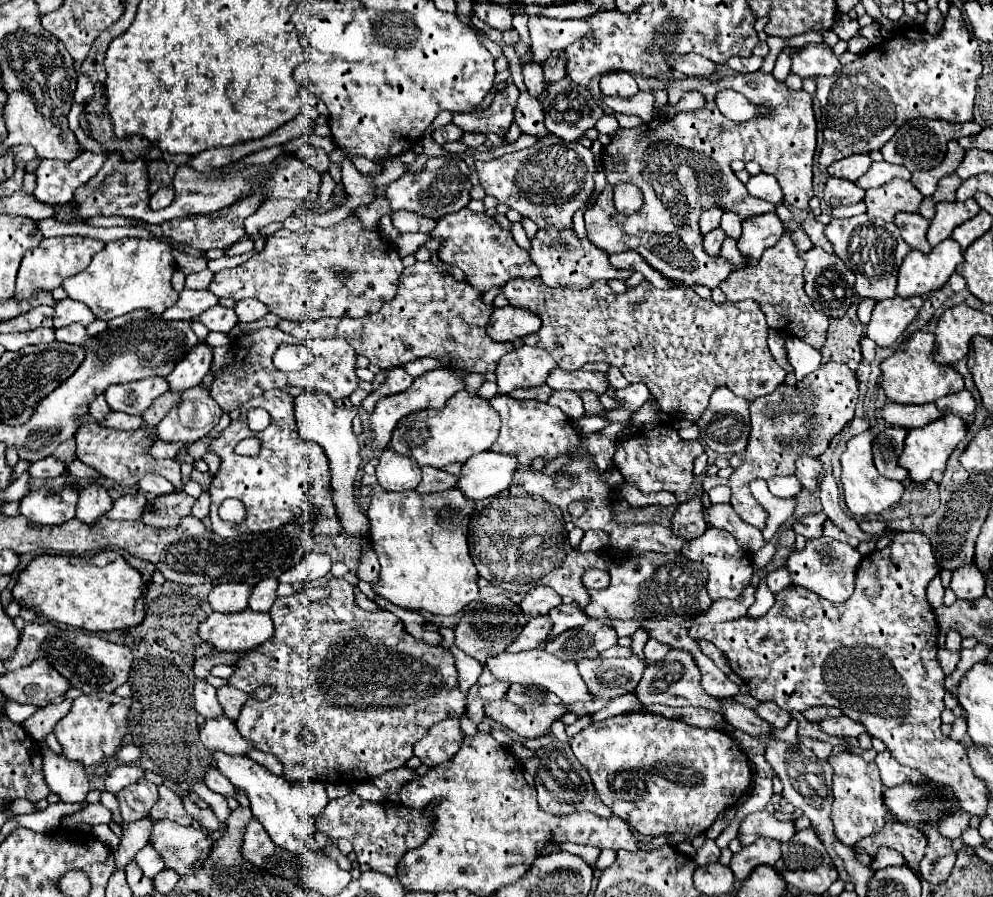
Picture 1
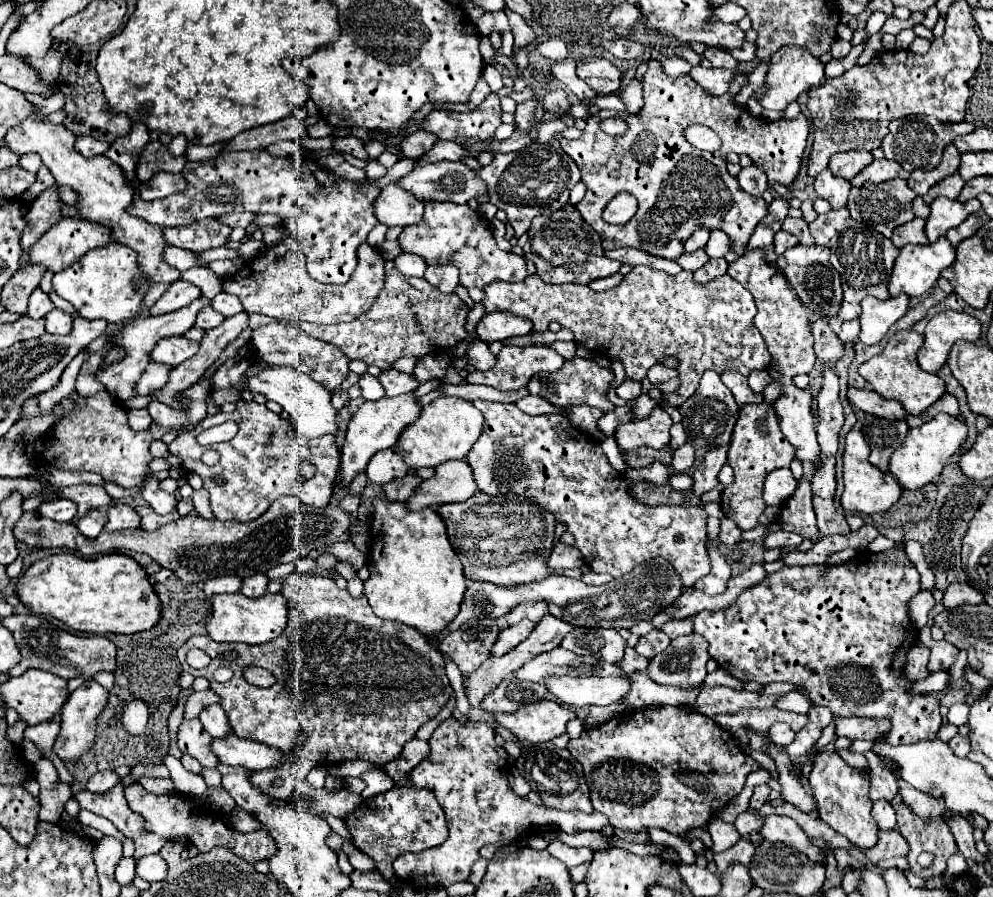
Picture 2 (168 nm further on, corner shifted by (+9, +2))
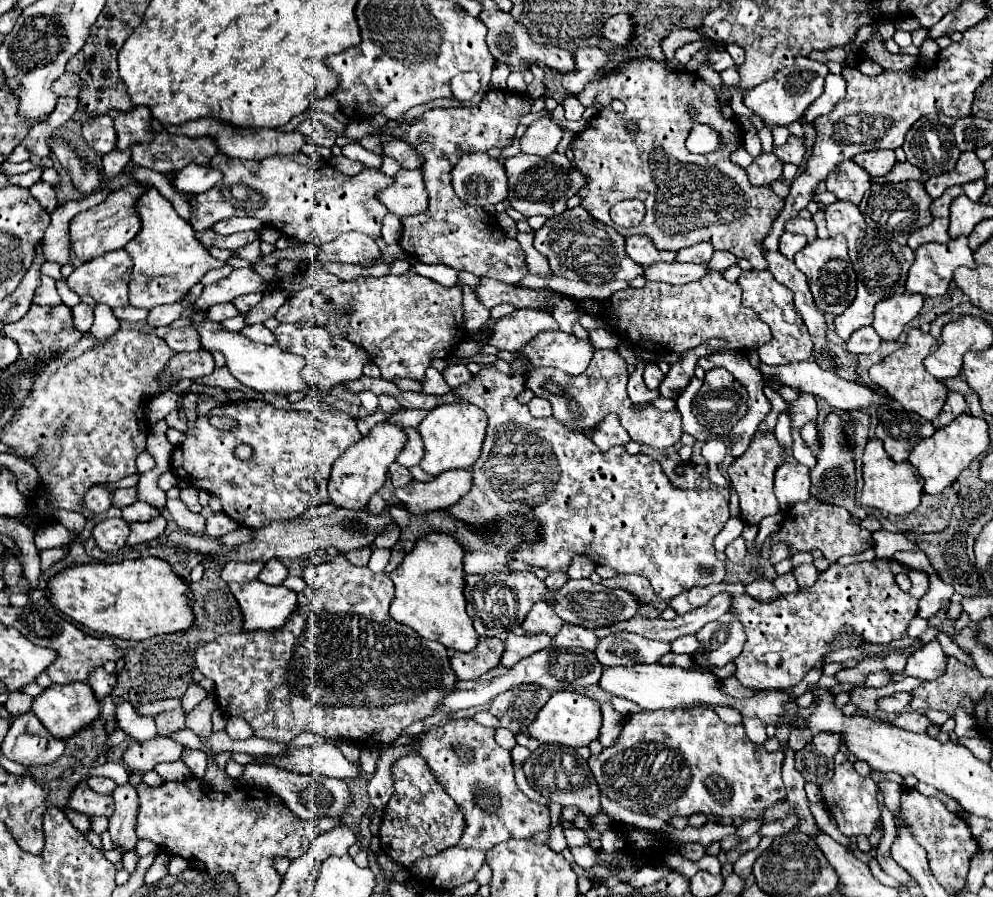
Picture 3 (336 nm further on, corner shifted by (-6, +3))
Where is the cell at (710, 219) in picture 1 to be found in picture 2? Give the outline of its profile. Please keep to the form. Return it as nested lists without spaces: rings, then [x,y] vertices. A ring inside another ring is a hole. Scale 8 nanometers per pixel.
[[[705,226],[697,228],[697,230],[691,234],[691,238],[685,242],[685,252],[695,252],[697,248],[705,246],[707,240],[709,240],[709,228],[705,228]]]

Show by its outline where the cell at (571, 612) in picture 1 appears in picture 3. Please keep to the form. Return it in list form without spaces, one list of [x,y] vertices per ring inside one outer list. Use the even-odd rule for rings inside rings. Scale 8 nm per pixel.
[[[564,623],[560,633],[554,637],[554,645],[560,649],[584,649],[584,651],[594,653],[598,639],[592,631],[588,631],[584,627],[572,627],[572,625]]]

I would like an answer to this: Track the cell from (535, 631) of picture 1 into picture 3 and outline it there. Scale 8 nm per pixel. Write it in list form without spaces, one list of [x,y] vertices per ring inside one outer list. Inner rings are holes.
[[[508,635],[506,639],[506,647],[504,647],[504,667],[514,667],[518,661],[522,661],[524,657],[540,651],[540,649],[546,649],[550,647],[552,643],[552,637],[550,635],[536,635],[536,637],[526,637],[526,635]]]

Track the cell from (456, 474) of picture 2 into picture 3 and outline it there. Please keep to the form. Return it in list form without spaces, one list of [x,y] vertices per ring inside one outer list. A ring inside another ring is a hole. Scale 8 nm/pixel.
[[[466,469],[444,471],[430,483],[410,481],[406,487],[396,489],[394,497],[398,503],[402,503],[402,507],[406,507],[408,513],[424,515],[458,503],[458,499],[468,493],[470,483],[472,483],[472,473]]]

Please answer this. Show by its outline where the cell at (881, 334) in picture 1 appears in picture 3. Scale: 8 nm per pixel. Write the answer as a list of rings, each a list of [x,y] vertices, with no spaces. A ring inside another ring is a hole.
[[[898,295],[888,297],[876,303],[874,307],[874,323],[872,327],[884,341],[896,341],[906,323],[910,323],[922,309],[922,295]]]

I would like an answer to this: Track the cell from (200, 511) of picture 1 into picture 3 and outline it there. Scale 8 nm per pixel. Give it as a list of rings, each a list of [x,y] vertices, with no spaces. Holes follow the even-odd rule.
[[[184,487],[182,491],[180,491],[180,501],[188,507],[188,511],[192,511],[192,513],[200,513],[200,503],[198,503],[198,491],[196,489],[192,489],[192,487]]]

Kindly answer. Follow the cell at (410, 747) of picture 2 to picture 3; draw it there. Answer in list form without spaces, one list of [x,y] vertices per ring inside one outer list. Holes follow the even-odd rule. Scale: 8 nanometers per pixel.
[[[418,755],[400,757],[392,766],[394,793],[384,809],[380,827],[382,851],[398,865],[412,867],[424,855],[436,855],[460,841],[464,831],[464,815],[446,791],[436,783],[424,759]]]

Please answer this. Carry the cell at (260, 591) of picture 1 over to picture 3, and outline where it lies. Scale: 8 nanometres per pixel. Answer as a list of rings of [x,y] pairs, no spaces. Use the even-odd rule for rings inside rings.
[[[270,559],[262,569],[262,573],[258,575],[258,579],[268,585],[280,585],[286,577],[288,577],[288,567],[280,559]]]

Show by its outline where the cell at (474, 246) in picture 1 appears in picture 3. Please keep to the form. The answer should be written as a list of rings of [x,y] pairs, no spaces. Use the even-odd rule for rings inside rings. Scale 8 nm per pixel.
[[[490,89],[480,105],[476,107],[450,107],[450,109],[430,109],[424,115],[408,121],[400,121],[390,135],[402,139],[422,159],[422,177],[428,191],[428,209],[418,215],[402,217],[402,237],[400,247],[414,259],[422,263],[442,263],[456,271],[470,271],[476,277],[496,277],[502,283],[518,283],[528,275],[524,263],[524,251],[516,239],[502,233],[494,215],[484,213],[480,207],[466,205],[460,201],[452,189],[452,167],[462,157],[462,153],[488,151],[492,147],[510,147],[516,135],[520,119],[530,113],[532,99],[528,95],[518,95],[510,91]]]

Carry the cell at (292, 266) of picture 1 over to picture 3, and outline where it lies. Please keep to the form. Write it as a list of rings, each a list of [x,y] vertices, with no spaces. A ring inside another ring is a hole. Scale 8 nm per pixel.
[[[344,233],[340,241],[326,243],[320,253],[320,261],[340,261],[340,263],[360,263],[360,265],[374,265],[372,261],[380,257],[378,245],[372,237],[364,233]]]

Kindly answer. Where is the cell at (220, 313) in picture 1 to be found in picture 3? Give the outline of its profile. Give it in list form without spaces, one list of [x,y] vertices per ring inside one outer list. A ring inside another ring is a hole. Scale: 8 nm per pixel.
[[[220,303],[220,305],[212,305],[208,315],[210,319],[216,319],[216,321],[224,321],[224,319],[230,319],[230,317],[236,317],[240,311],[236,311],[236,307],[232,303]]]

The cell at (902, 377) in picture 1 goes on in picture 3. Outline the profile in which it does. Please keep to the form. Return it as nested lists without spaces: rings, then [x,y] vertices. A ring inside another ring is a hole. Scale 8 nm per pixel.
[[[910,329],[906,343],[898,351],[890,353],[884,361],[870,367],[870,381],[882,387],[888,393],[888,397],[898,401],[906,411],[914,411],[924,419],[932,421],[934,417],[938,417],[948,395],[946,385],[928,375],[928,371],[924,369],[924,359],[932,355],[936,349],[938,341],[930,333],[922,333],[920,329]]]

